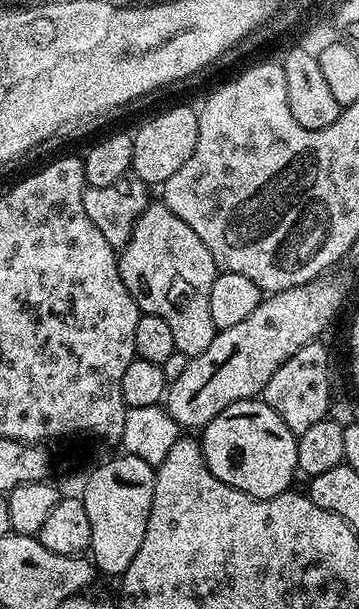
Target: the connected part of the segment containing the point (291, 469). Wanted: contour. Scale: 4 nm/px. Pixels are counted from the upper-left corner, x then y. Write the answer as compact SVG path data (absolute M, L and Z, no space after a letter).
M259 398L243 399L218 413L214 421L210 421L202 428L204 439L199 440L201 451L204 452L204 460L208 471L218 477L226 485L246 493L251 499L269 499L275 495L281 495L283 491L293 486L292 478L298 475L296 462L298 461L298 449L296 441L298 436L270 409L270 405Z

